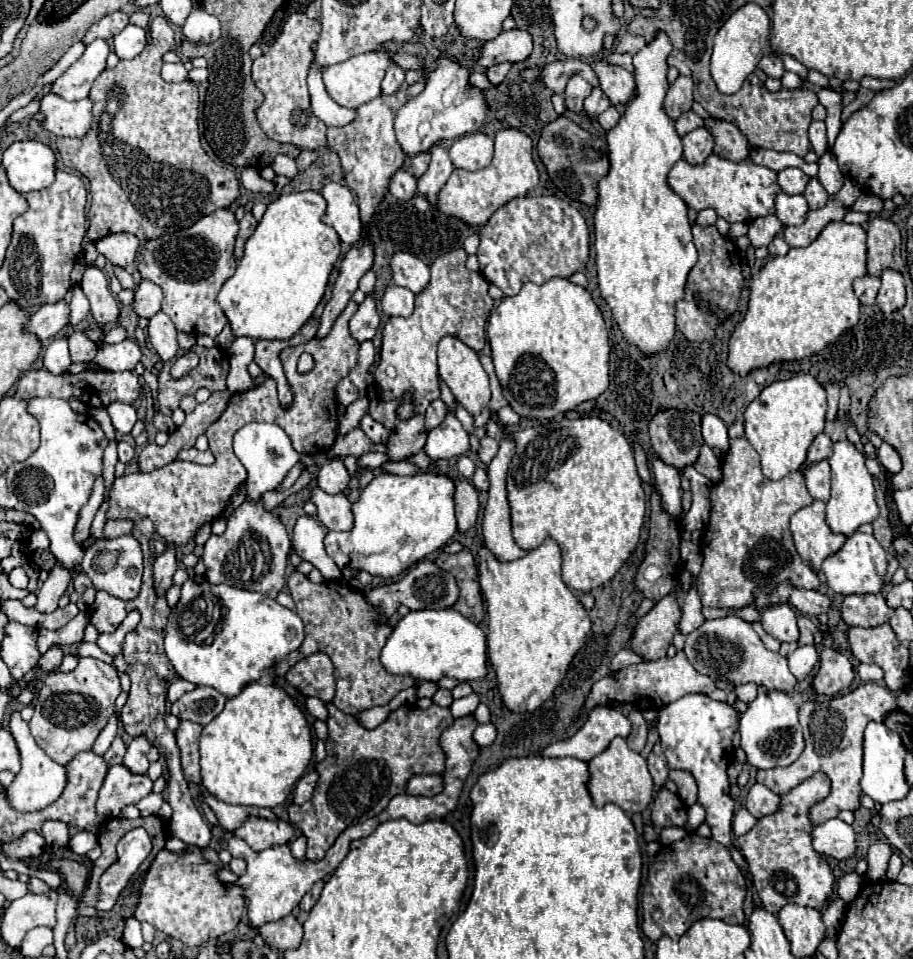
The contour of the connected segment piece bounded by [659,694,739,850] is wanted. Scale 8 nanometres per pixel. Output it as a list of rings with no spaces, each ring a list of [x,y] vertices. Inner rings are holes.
[[[685,694],[677,702],[659,710],[659,736],[669,768],[689,770],[699,786],[699,804],[707,810],[707,824],[713,830],[713,840],[729,850],[733,848],[731,820],[733,800],[727,796],[727,766],[733,760],[733,732],[737,730],[739,714],[725,702],[715,702],[705,694]]]

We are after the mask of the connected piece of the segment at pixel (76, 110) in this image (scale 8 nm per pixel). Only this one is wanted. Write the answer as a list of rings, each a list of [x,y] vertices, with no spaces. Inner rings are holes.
[[[45,94],[41,100],[41,112],[45,114],[45,122],[41,126],[55,136],[85,136],[91,128],[91,106],[93,102],[89,98],[67,102],[61,96]]]

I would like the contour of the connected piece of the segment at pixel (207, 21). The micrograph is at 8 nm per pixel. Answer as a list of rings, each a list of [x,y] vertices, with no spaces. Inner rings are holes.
[[[195,6],[193,14],[187,18],[183,26],[183,34],[187,40],[209,44],[221,36],[221,25],[215,16],[209,16]]]

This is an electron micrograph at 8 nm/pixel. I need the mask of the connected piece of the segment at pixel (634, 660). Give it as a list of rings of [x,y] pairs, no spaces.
[[[621,650],[621,652],[613,658],[613,662],[611,662],[611,670],[621,670],[621,668],[625,668],[625,666],[629,666],[629,664],[639,664],[639,662],[643,662],[641,656],[633,654],[631,650]]]

